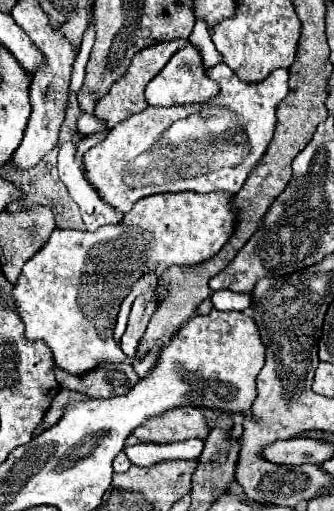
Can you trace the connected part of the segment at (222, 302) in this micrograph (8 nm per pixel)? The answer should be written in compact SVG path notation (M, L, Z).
M217 290L211 294L213 306L217 310L247 310L251 306L251 296L249 294L237 294L231 290Z

